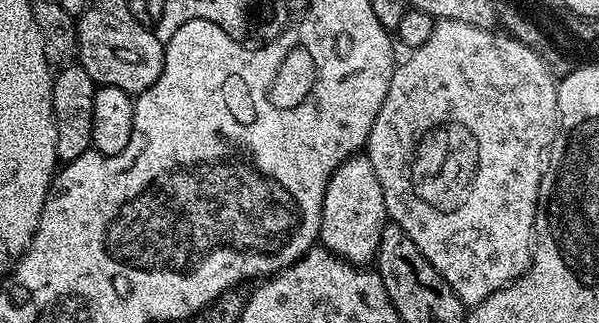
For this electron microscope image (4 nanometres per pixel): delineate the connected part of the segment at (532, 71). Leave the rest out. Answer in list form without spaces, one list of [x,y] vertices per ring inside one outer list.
[[[437,21],[431,36],[423,47],[412,50],[405,62],[398,64],[393,70],[391,87],[387,87],[387,99],[383,99],[383,107],[379,107],[379,115],[375,115],[375,123],[371,127],[367,156],[375,175],[379,179],[379,187],[383,187],[383,199],[388,220],[394,225],[403,227],[403,231],[419,247],[419,251],[443,275],[443,279],[459,295],[466,307],[483,303],[487,295],[499,291],[510,281],[525,274],[533,260],[533,224],[537,214],[537,196],[541,186],[541,174],[547,168],[549,150],[553,140],[557,138],[559,114],[557,112],[557,81],[554,74],[549,73],[544,60],[532,44],[519,42],[516,38],[498,31],[481,30],[471,27],[471,23],[455,23],[454,21]]]

